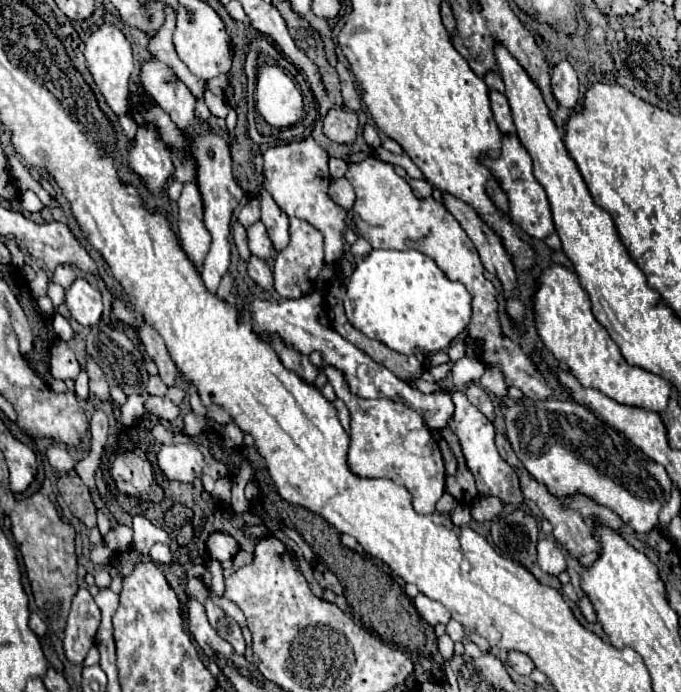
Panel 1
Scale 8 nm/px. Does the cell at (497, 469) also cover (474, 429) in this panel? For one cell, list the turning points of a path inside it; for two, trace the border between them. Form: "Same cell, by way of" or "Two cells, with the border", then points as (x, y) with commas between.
Same cell, by way of (495, 467)

